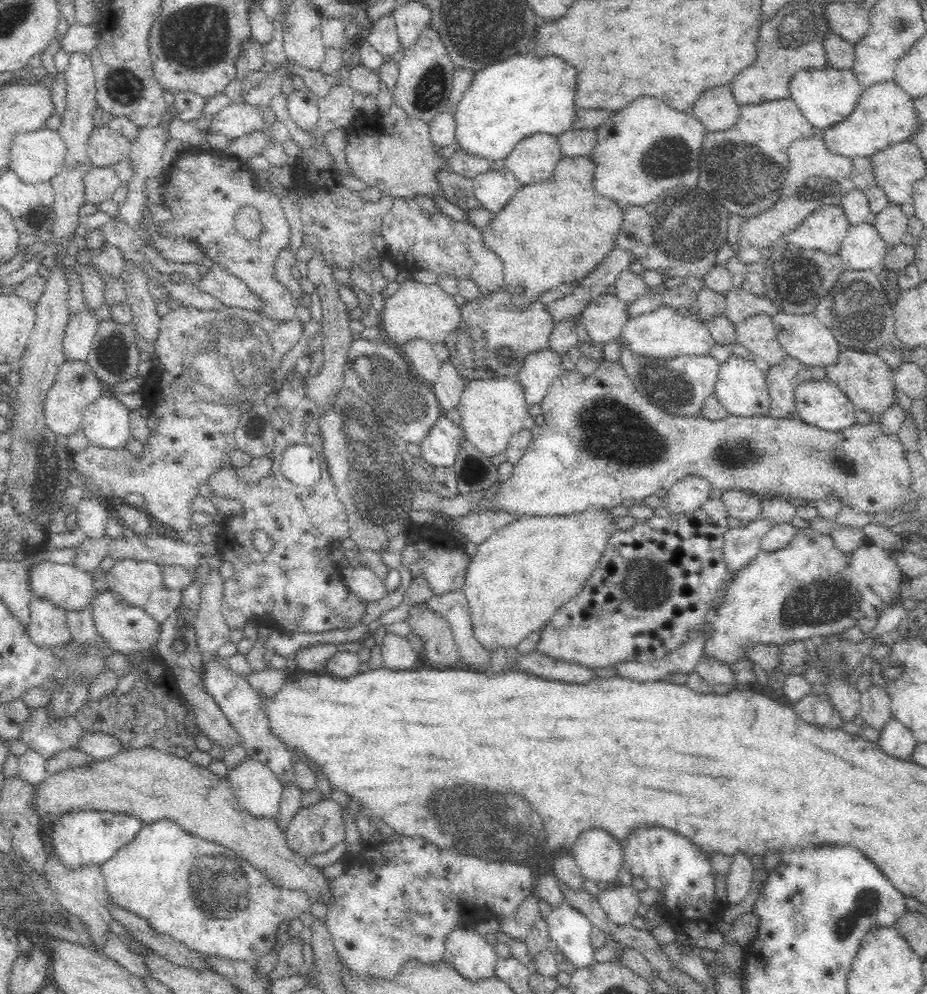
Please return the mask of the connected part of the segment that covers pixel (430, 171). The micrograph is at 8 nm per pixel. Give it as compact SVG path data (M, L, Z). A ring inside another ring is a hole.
M392 98L390 110L388 112L376 110L362 112L360 116L350 122L344 128L346 133L346 162L351 167L352 174L356 178L362 179L368 185L368 188L378 188L383 195L392 199L396 198L416 198L416 196L426 196L426 198L445 198L446 193L440 184L440 173L451 170L451 157L446 158L440 154L442 147L436 144L431 137L429 129L429 121L423 118L410 116L404 107L395 99Z

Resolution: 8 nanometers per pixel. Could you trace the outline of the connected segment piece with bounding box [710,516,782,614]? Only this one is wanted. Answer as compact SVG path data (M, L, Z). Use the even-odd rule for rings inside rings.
M760 516L751 523L741 525L738 528L726 528L722 542L722 558L726 574L722 578L721 586L718 586L712 602L710 602L710 614L718 612L721 606L724 606L725 594L729 589L731 582L742 570L742 566L750 564L750 561L758 554L760 536L764 536L770 529L773 529L778 523L773 518Z

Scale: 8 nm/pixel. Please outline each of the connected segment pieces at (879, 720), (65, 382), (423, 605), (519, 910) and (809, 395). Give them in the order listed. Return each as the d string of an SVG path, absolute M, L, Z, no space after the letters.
M872 682L868 690L861 694L861 706L859 713L865 724L874 726L880 731L891 716L892 698L883 685Z
M66 359L60 365L58 376L45 400L46 424L63 441L68 435L80 429L87 406L106 393L108 393L108 387L98 378L86 360Z
M429 600L412 604L404 621L423 638L427 646L425 654L430 663L443 669L452 668L451 664L457 660L457 646L449 622L433 609Z
M533 892L518 902L518 906L512 914L505 914L504 912L496 915L495 920L498 921L500 930L516 942L525 942L528 934L530 934L532 924L534 924L534 918L538 914L538 903L538 897Z
M810 380L795 390L793 414L822 430L842 430L856 422L855 404L834 382Z

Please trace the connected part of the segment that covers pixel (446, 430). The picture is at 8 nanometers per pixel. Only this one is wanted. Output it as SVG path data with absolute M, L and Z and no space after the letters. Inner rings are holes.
M443 414L421 442L421 457L434 467L454 467L464 443L465 430Z

